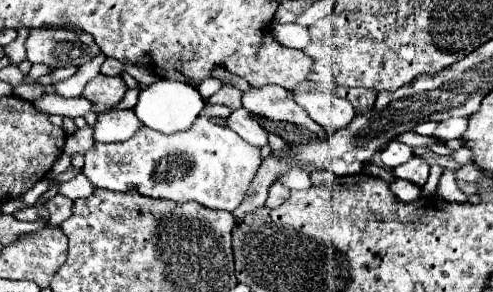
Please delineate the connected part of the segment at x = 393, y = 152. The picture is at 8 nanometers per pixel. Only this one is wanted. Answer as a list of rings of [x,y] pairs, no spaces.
[[[389,142],[385,146],[385,150],[381,152],[381,162],[387,168],[395,168],[411,158],[413,158],[413,148],[409,148],[407,144],[401,144],[401,142]]]

